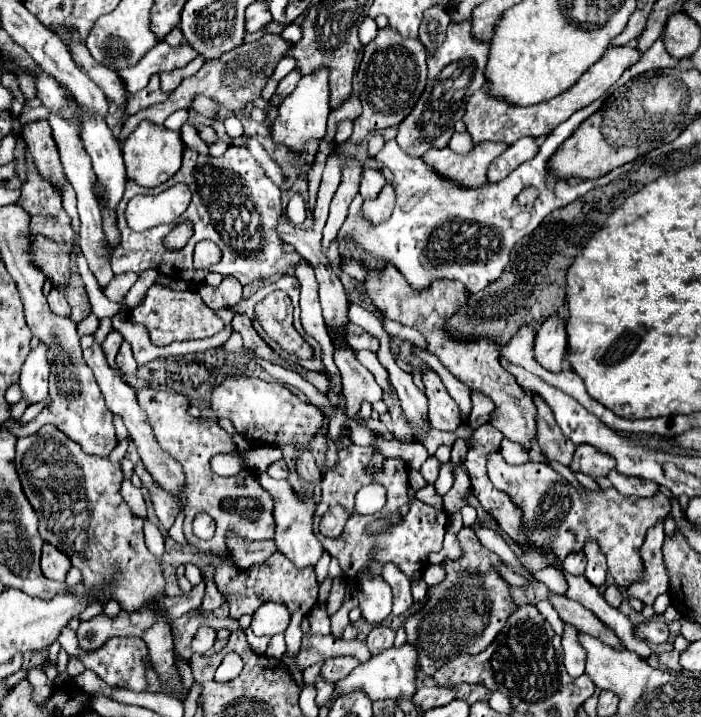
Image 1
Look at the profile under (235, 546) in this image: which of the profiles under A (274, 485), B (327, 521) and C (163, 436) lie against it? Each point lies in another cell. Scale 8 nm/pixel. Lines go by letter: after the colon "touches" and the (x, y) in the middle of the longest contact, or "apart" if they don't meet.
A: touches (275, 544)
B: apart
C: touches (241, 538)

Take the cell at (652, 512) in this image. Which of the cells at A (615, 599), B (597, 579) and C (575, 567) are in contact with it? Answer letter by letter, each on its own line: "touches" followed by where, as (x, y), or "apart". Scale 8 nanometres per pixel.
A: touches (617, 585)
B: touches (602, 553)
C: touches (571, 553)

